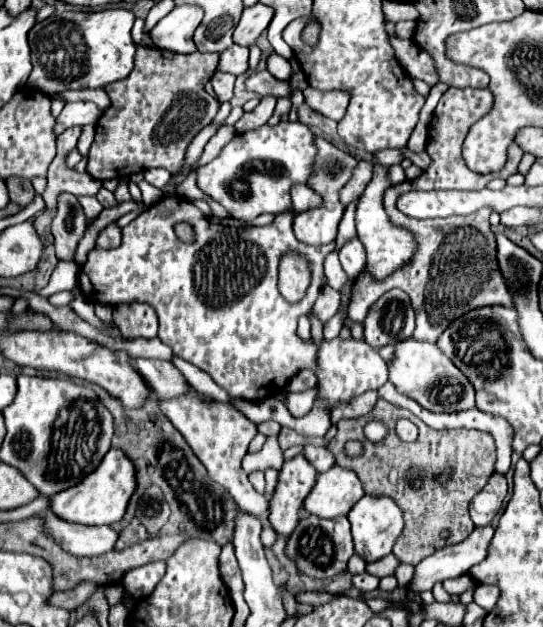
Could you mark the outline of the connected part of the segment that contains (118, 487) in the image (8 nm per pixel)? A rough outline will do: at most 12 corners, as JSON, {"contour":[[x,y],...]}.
{"contour":[[112,448],[76,486],[50,496],[66,522],[100,526],[124,516],[134,466]]}

